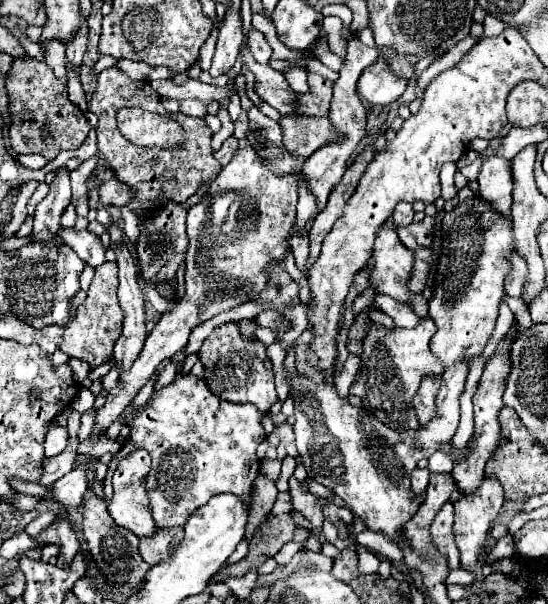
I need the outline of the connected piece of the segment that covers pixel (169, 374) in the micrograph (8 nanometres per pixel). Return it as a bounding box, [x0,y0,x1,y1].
[153,363,177,394]

